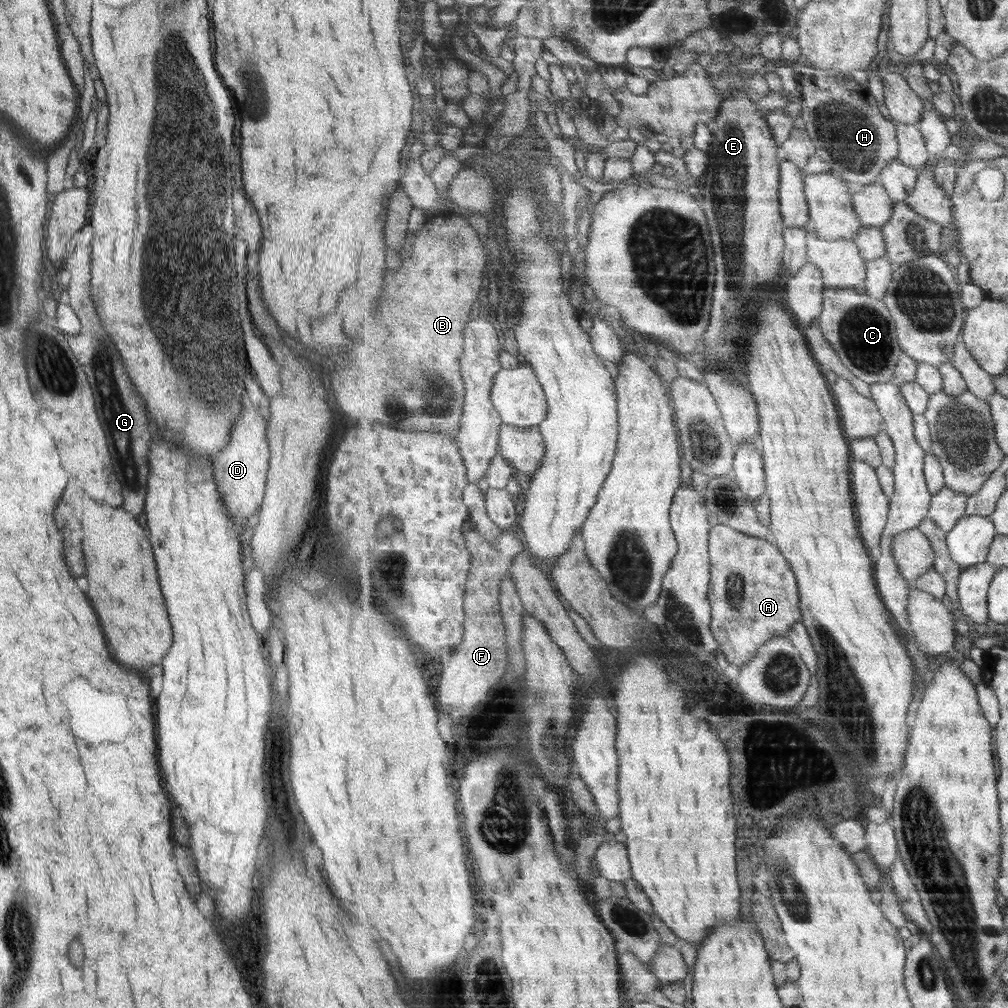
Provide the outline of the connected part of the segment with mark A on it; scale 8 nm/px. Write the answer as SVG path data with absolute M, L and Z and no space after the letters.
M721 523L710 530L710 561L711 628L726 660L741 669L761 646L774 636L786 636L802 620L798 579L780 548Z

